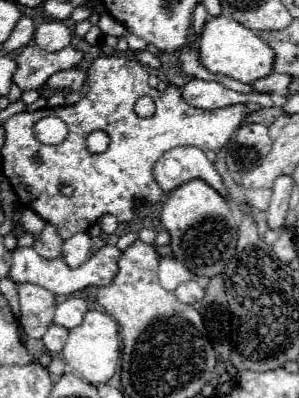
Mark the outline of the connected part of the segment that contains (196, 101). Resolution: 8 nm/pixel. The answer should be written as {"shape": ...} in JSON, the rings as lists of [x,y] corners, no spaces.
{"shape":[[[191,79],[183,87],[183,97],[189,105],[199,109],[217,109],[217,107],[231,107],[237,103],[243,105],[257,105],[257,107],[273,107],[273,101],[265,93],[237,93],[225,89],[219,83],[207,83],[199,79]]]}

